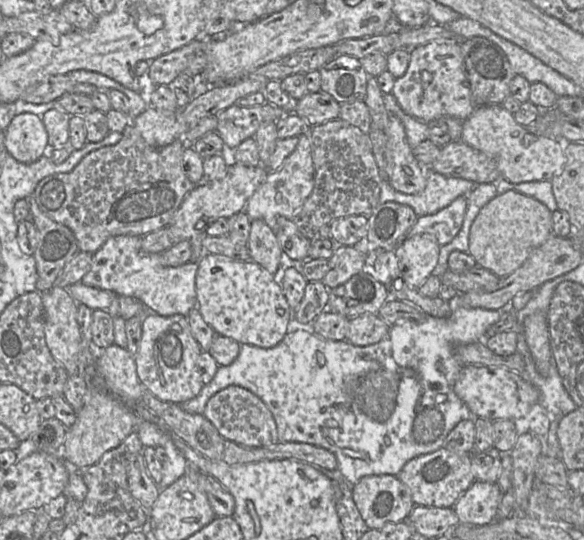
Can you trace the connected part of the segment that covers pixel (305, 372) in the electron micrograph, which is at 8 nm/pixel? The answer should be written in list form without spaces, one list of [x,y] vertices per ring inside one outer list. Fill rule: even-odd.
[[[453,307],[452,313],[446,318],[427,316],[422,322],[403,321],[391,326],[387,336],[380,342],[369,346],[355,346],[347,340],[336,341],[323,339],[313,333],[310,327],[292,327],[283,340],[272,348],[261,348],[250,344],[241,345],[240,353],[235,361],[228,366],[219,366],[214,378],[203,385],[200,393],[180,404],[186,412],[203,414],[208,400],[218,391],[236,385],[248,389],[258,396],[272,413],[280,443],[299,442],[322,447],[332,452],[337,459],[337,470],[350,484],[355,485],[361,478],[370,475],[398,475],[403,466],[411,459],[432,453],[443,447],[444,441],[450,431],[463,419],[473,418],[462,400],[454,392],[454,384],[459,377],[463,364],[456,358],[456,348],[461,345],[484,341],[488,328],[497,323],[502,312],[482,308]]]

